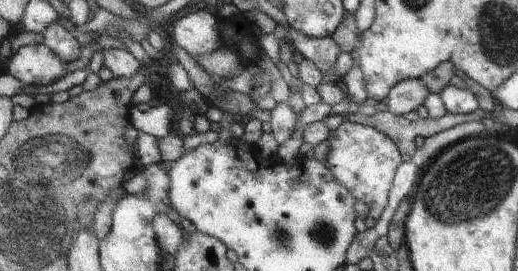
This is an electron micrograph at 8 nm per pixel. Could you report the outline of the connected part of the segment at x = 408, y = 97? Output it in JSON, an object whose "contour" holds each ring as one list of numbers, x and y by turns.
{"contour":[[409,79,395,85,385,103,390,113,402,116,424,105,430,93,421,79]]}

